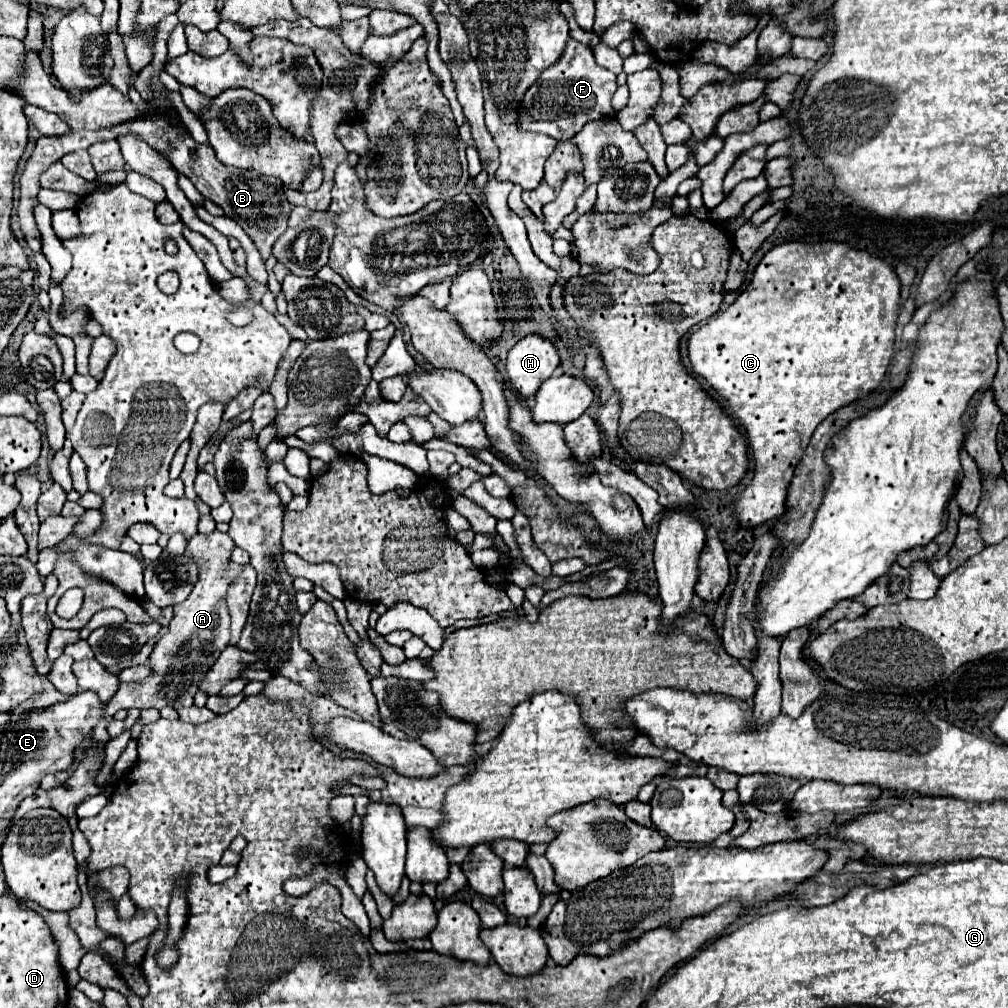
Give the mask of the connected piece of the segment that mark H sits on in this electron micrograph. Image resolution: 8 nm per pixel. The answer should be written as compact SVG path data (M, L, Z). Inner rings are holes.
M538 334L518 340L506 358L506 372L512 390L520 398L532 398L558 364L560 358L550 340L540 338Z

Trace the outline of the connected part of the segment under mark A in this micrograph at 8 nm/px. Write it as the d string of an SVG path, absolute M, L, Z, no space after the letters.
M218 530L216 540L212 540L206 534L196 534L188 546L186 546L186 556L192 558L194 564L198 564L200 574L198 582L194 584L194 590L190 596L174 606L174 618L168 626L168 634L158 640L154 652L148 658L148 664L152 666L152 676L138 684L120 684L118 692L114 698L110 698L106 706L106 724L100 724L98 730L92 732L92 744L98 748L104 748L110 740L106 728L112 716L120 708L186 708L192 706L192 700L198 692L198 680L210 670L210 664L218 658L222 648L228 646L230 640L230 616L228 608L224 602L226 596L226 578L222 576L222 568L226 568L230 560L230 552L234 542L230 540L228 534L222 534Z

